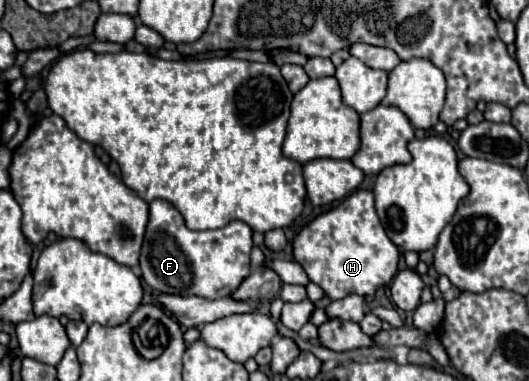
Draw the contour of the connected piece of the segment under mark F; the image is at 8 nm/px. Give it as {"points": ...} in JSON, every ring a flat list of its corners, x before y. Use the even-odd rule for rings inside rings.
{"points":[[155,199,149,203,149,223,141,247,141,277,159,293,199,295,203,299,229,297,249,275,249,255,253,249,251,235,251,227,243,221,231,221,221,229,191,231,187,229,183,215,171,203]]}

